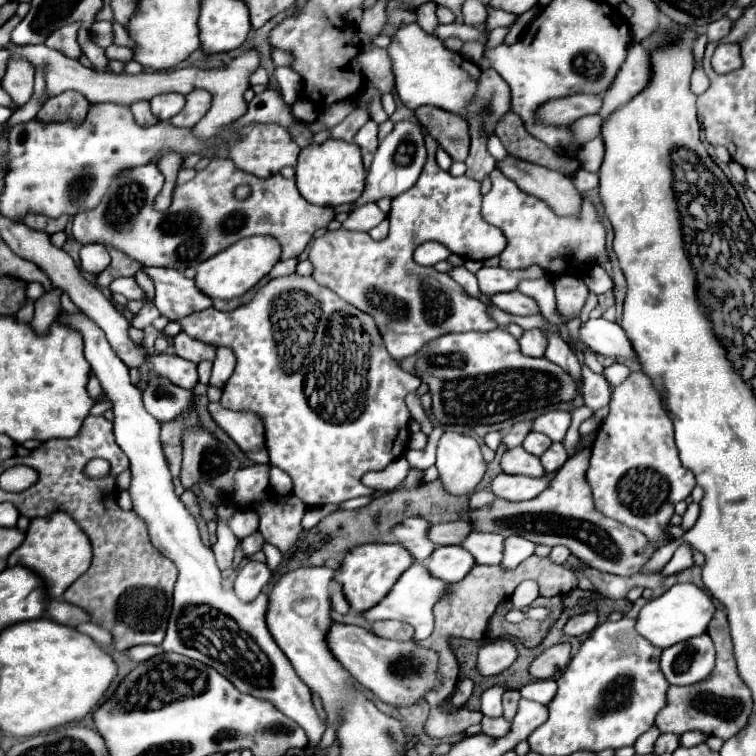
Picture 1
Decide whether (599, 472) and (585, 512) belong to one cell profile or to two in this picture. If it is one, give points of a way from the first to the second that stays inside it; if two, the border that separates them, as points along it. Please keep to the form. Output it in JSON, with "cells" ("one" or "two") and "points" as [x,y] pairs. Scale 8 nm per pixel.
{"cells":"two","points":[[590,446],[591,456],[586,477],[593,494],[595,507],[604,516],[613,518],[647,535],[657,547]]}

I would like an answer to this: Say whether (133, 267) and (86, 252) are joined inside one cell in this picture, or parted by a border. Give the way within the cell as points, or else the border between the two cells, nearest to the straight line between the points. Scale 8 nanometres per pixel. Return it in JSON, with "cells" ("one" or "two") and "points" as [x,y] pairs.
{"cells":"two","points":[[96,275],[100,274],[102,270],[105,270],[110,265],[111,256],[107,247]]}

